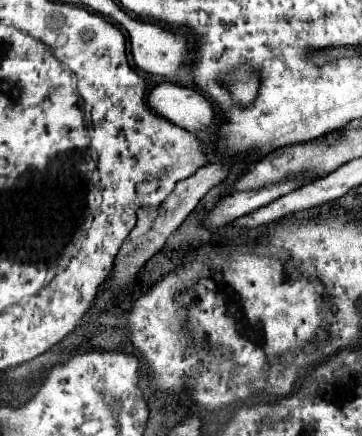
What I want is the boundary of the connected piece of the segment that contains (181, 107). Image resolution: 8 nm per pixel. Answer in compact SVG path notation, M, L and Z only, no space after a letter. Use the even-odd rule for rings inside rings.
M160 84L150 92L148 102L166 120L194 134L204 128L212 128L216 122L216 110L212 102L194 88Z

